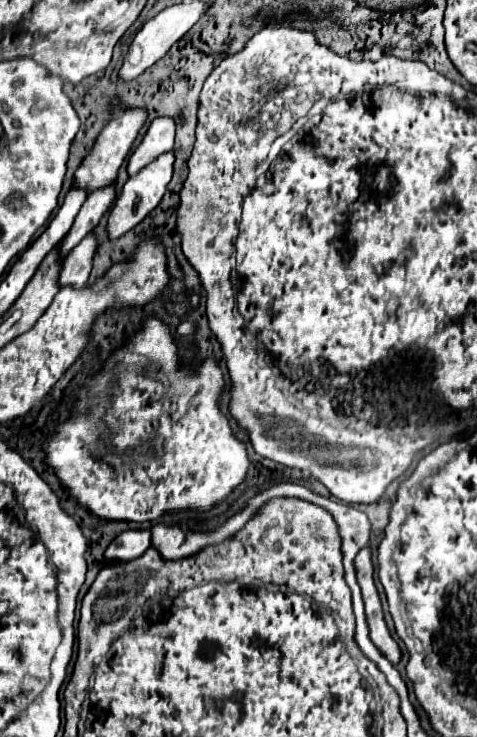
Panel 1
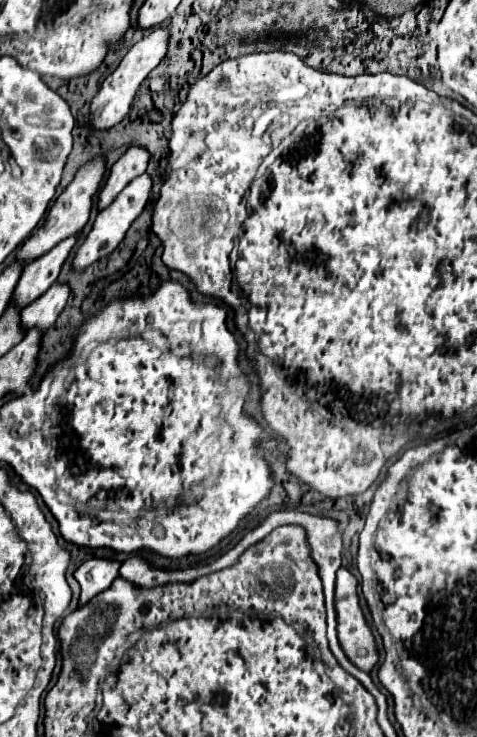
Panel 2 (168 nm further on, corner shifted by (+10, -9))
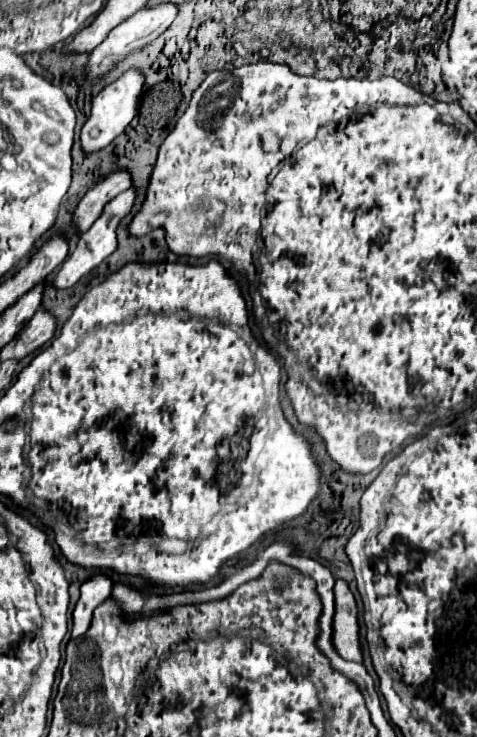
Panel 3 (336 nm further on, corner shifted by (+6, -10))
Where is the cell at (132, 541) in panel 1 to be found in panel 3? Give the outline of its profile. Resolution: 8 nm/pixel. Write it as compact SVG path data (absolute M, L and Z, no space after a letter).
M96 574L82 584L82 596L74 608L74 624L72 624L72 638L82 636L92 620L92 612L98 604L102 604L112 592L112 580L104 574Z

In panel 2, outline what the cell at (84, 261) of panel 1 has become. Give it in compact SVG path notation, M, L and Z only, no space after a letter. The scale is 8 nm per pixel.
M54 283L42 297L38 297L38 301L20 311L20 325L24 325L22 329L28 331L36 327L40 333L46 333L56 323L60 311L68 301L68 295L68 285Z

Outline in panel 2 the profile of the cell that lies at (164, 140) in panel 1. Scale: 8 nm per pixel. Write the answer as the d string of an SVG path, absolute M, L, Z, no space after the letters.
M128 147L126 153L112 165L108 179L104 181L98 193L98 211L110 205L112 199L138 175L142 175L148 167L150 153L144 147Z

